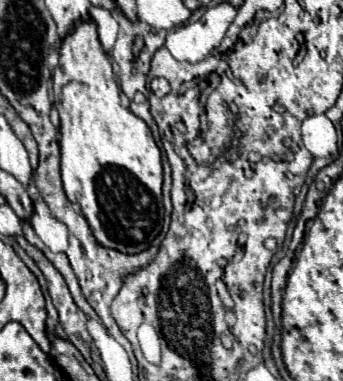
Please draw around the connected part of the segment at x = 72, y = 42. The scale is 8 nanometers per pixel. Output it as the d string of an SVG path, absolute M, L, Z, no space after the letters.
M94 20L78 22L62 40L58 54L60 62L52 74L52 88L54 106L60 112L60 172L66 196L70 202L76 202L82 208L94 238L102 246L128 254L142 252L162 230L164 220L160 150L146 122L122 106L110 56L98 40Z

